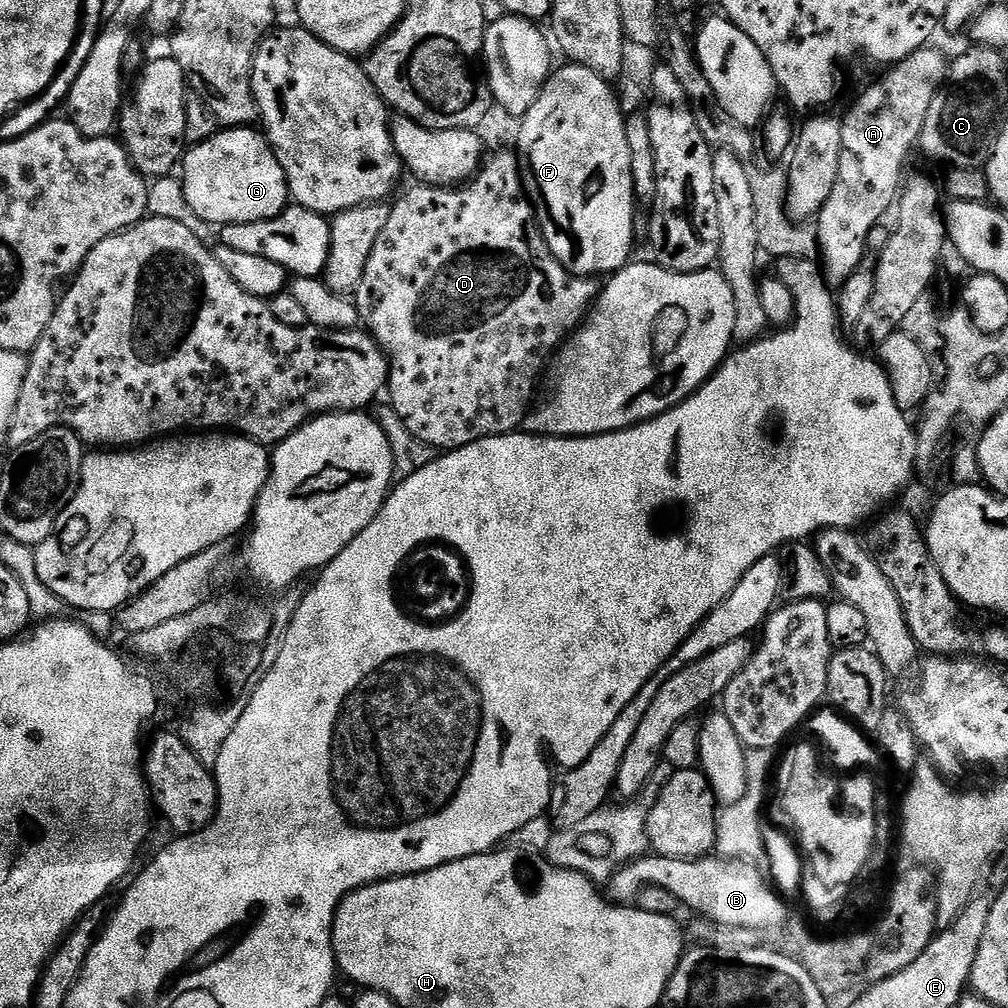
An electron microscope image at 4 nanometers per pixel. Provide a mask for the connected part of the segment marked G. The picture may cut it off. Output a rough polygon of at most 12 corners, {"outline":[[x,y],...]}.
{"outline":[[225,127],[182,157],[186,202],[207,224],[289,207],[255,127]]}

